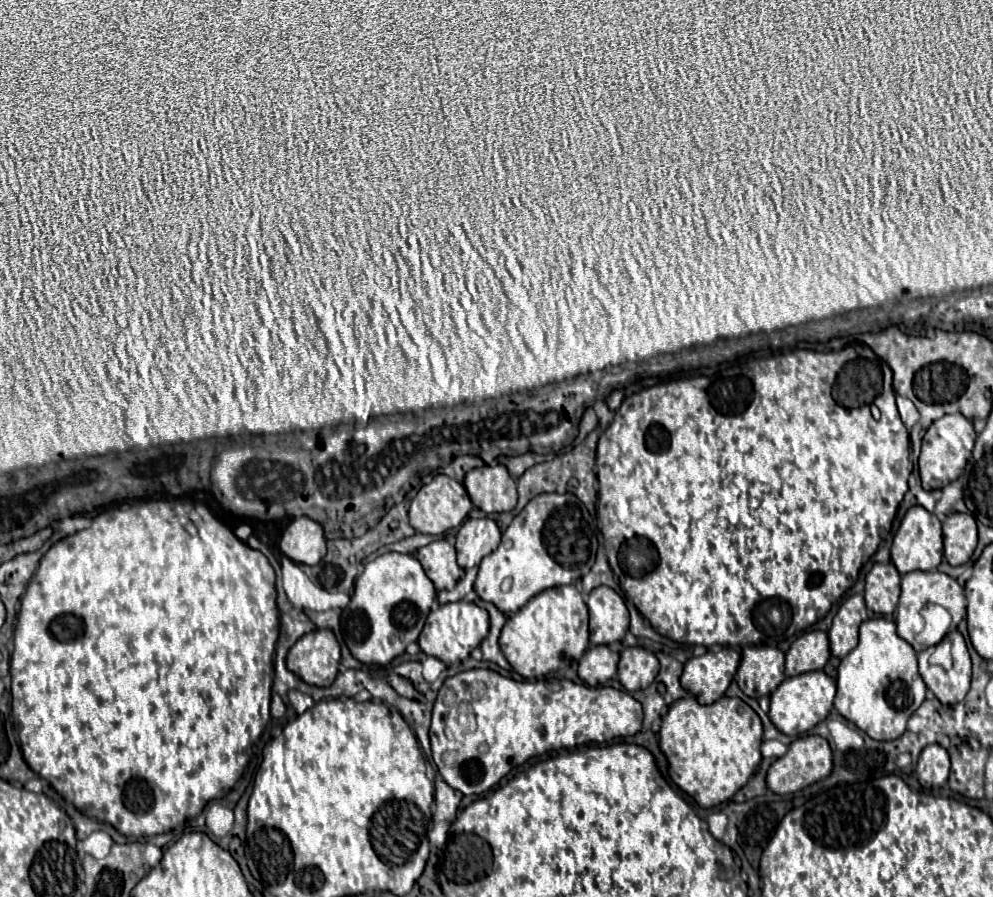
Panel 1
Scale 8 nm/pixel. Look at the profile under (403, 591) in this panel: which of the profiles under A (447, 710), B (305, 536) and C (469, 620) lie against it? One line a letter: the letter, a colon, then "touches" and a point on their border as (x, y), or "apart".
A: apart
B: apart
C: touches (424, 623)

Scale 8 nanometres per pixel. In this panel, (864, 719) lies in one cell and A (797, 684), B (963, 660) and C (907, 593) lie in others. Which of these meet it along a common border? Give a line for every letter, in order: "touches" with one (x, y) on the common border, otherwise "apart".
A: touches (835, 695)
B: touches (919, 672)
C: touches (902, 637)

